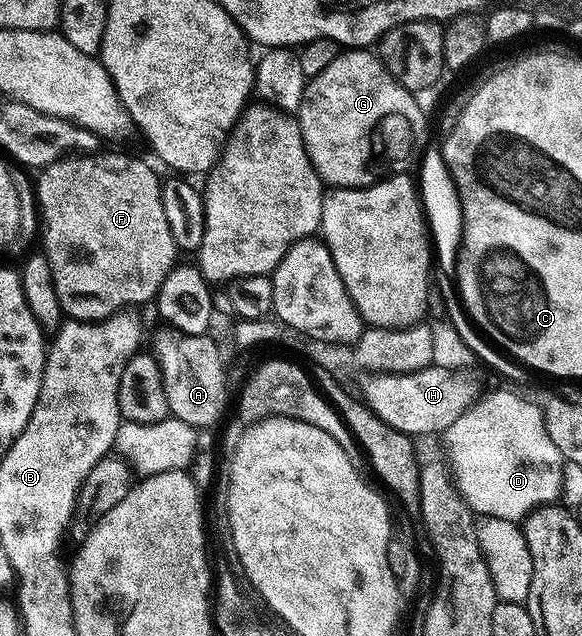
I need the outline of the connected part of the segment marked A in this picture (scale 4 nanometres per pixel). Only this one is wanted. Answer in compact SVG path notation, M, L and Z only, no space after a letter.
M161 326L157 337L153 340L152 355L156 356L157 364L163 374L163 386L167 394L169 411L175 419L189 423L196 430L209 430L213 423L225 412L225 399L228 398L230 389L227 387L227 364L221 361L221 352L212 340L212 335L192 336L170 326Z

